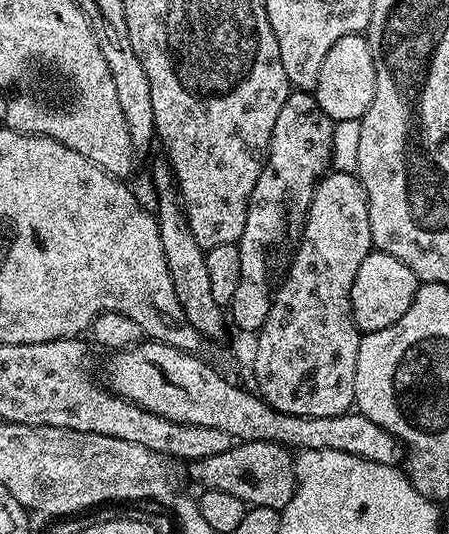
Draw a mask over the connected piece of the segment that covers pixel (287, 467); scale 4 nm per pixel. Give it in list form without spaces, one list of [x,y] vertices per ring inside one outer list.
[[[243,441],[231,444],[228,451],[197,462],[196,469],[198,469],[199,479],[202,480],[201,488],[203,490],[229,491],[230,494],[236,495],[236,499],[240,499],[248,507],[263,505],[281,511],[288,503],[288,499],[292,499],[294,494],[296,484],[294,457],[287,446],[278,445],[274,441]]]

